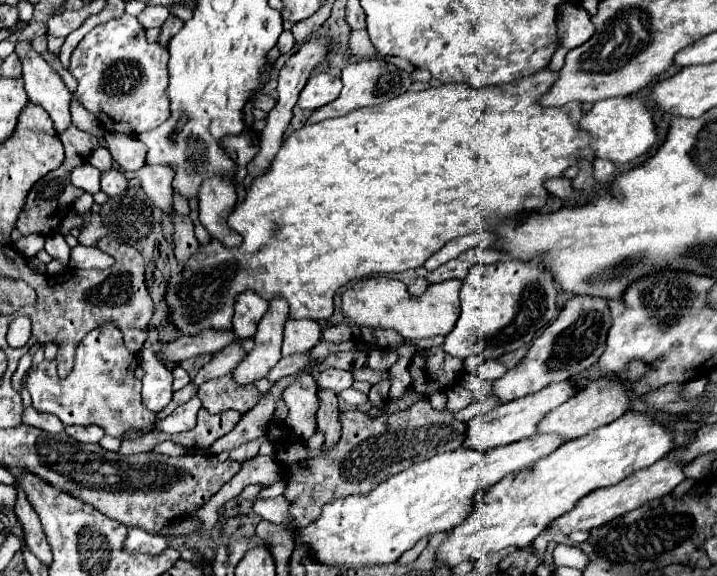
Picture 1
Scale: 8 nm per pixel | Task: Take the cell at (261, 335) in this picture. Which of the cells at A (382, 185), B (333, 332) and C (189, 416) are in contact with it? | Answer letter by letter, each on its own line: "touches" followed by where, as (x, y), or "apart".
A: touches (284, 301)
B: apart
C: apart

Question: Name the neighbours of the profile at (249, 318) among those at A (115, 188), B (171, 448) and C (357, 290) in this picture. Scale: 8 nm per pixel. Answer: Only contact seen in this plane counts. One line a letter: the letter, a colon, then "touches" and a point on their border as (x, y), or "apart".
A: apart
B: apart
C: apart

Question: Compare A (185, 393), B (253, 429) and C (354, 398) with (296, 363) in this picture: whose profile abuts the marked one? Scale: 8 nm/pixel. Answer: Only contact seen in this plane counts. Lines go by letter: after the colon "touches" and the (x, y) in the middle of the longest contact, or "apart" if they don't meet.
A: apart
B: touches (285, 376)
C: apart

